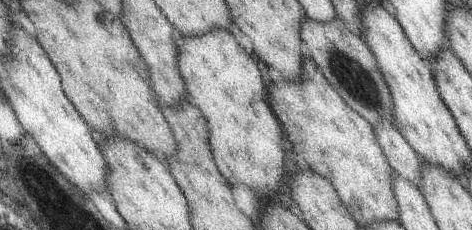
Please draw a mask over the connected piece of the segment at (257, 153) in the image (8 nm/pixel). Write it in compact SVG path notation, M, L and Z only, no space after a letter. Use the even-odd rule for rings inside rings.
M209 30L198 36L179 37L177 67L186 89L187 99L204 115L208 127L208 140L212 157L221 175L228 183L247 185L261 202L271 200L281 183L285 155L281 149L281 125L267 105L266 85L257 62L245 52L230 30Z

